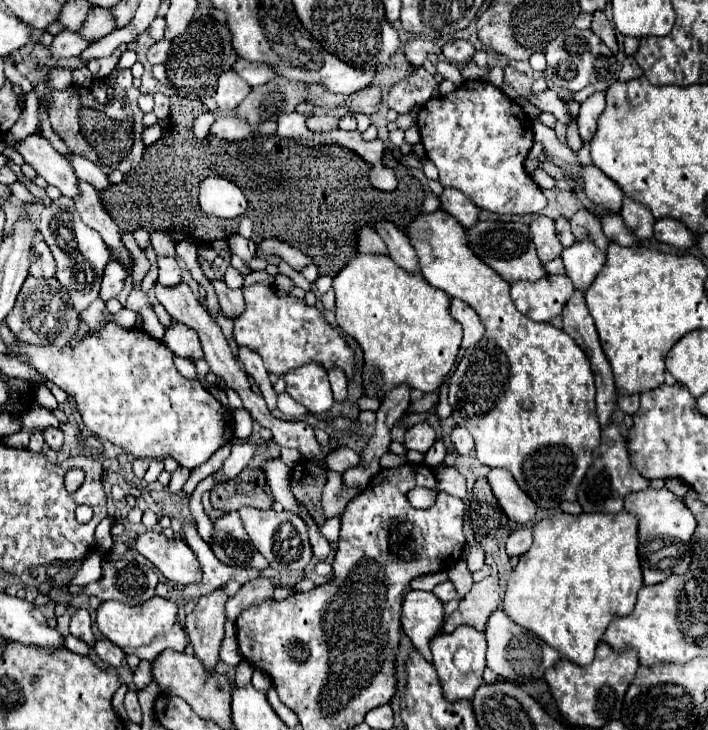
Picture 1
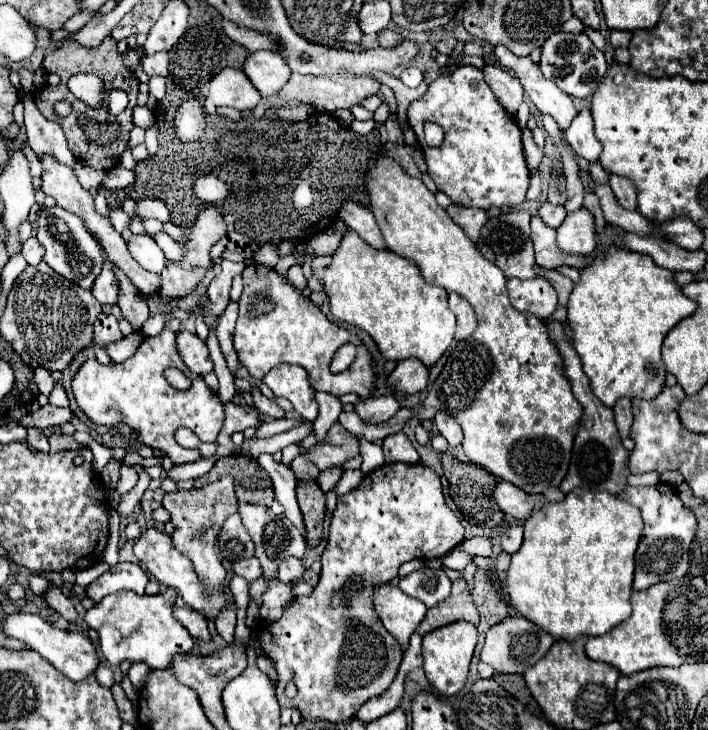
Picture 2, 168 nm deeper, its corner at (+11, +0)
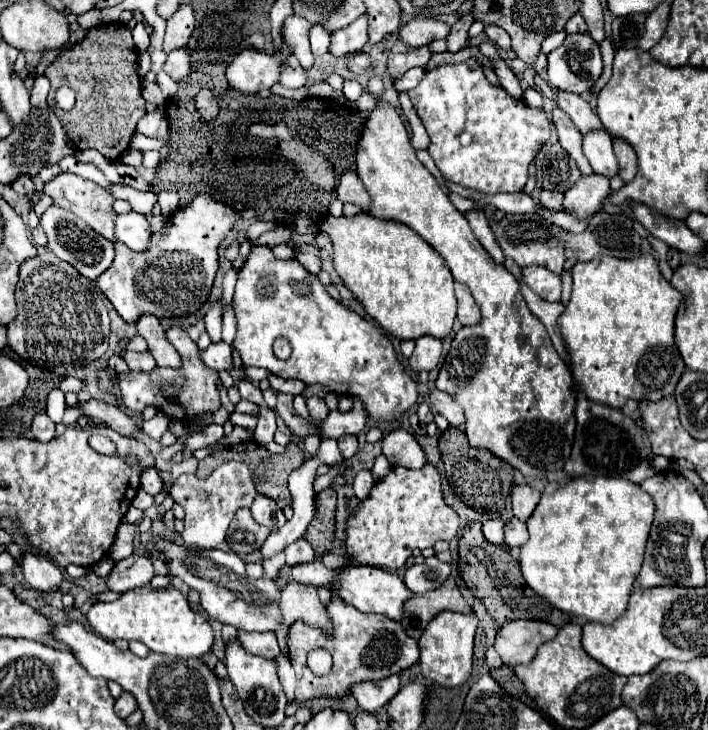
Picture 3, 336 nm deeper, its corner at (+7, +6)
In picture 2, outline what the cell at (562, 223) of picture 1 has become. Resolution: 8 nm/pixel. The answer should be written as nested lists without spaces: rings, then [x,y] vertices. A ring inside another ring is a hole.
[[[543,202],[541,208],[539,208],[539,216],[543,218],[543,222],[545,222],[547,226],[559,228],[559,226],[561,226],[561,220],[567,216],[567,212],[565,212],[565,208],[559,206],[559,204],[555,206],[555,204],[551,204],[551,202]]]

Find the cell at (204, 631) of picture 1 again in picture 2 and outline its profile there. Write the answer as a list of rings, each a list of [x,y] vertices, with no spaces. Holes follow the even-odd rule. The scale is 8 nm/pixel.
[[[221,476],[217,482],[207,484],[203,488],[193,488],[193,490],[175,490],[171,494],[165,494],[163,498],[163,508],[171,514],[171,522],[175,524],[175,532],[171,536],[173,546],[191,558],[195,572],[201,576],[205,582],[205,588],[217,590],[223,580],[225,580],[225,568],[215,556],[215,540],[219,536],[219,530],[223,522],[237,512],[239,500],[235,496],[235,480],[233,476]]]

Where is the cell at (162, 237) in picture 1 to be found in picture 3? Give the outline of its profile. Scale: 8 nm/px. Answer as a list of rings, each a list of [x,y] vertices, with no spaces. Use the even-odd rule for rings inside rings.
[[[115,184],[113,186],[113,196],[121,198],[121,200],[127,200],[131,204],[131,210],[137,210],[137,214],[145,214],[145,216],[149,216],[153,206],[157,204],[157,194],[141,192],[141,190],[137,192],[135,188],[125,186],[125,184]]]

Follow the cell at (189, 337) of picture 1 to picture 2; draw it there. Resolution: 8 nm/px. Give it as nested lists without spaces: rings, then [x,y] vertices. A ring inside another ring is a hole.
[[[179,332],[177,334],[177,350],[191,372],[197,372],[199,376],[203,376],[213,370],[207,344],[203,344],[195,334]]]

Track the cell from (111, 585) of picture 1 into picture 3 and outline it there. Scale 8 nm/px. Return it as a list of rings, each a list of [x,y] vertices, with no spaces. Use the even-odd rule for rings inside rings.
[[[133,554],[125,560],[119,560],[111,574],[107,576],[107,588],[111,592],[127,592],[131,588],[137,588],[137,586],[145,586],[151,582],[151,578],[155,576],[155,570],[153,570],[153,564],[149,560],[149,556],[139,556],[139,554]]]

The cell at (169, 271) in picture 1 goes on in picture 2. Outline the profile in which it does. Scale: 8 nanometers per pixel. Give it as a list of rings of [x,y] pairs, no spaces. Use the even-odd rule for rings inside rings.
[[[133,234],[127,240],[127,248],[129,254],[149,272],[153,274],[161,274],[163,266],[165,266],[165,256],[163,250],[155,244],[155,240],[149,234]]]

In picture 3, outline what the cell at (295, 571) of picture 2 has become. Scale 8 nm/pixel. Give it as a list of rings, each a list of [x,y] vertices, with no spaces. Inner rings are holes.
[[[303,538],[295,541],[289,545],[285,551],[285,563],[289,566],[297,566],[301,562],[313,562],[315,560],[315,554],[313,554],[313,548],[309,542],[305,542]]]

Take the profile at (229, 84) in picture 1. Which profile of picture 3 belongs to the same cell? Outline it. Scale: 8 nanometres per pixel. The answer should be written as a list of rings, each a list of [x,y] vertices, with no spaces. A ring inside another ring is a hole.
[[[247,48],[227,66],[225,76],[231,90],[241,94],[259,94],[277,82],[279,60]]]

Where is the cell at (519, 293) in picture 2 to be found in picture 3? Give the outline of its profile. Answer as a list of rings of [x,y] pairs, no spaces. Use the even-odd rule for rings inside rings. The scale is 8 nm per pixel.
[[[527,266],[523,268],[523,282],[543,300],[559,302],[561,300],[561,278],[549,272],[543,266]]]

